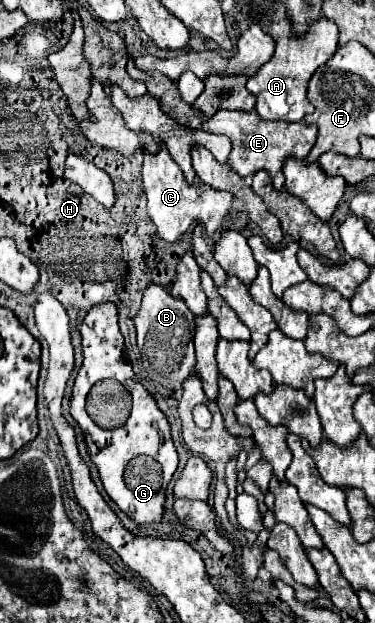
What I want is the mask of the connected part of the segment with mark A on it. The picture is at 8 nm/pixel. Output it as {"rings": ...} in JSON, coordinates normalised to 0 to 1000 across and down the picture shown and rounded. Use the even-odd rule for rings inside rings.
{"rings":[[[853,27],[837,34],[811,56],[789,56],[779,50],[773,30],[725,34],[704,40],[709,53],[731,59],[736,82],[709,98],[683,120],[672,120],[656,133],[656,143],[683,152],[683,178],[709,194],[805,194],[811,185],[837,181],[837,172],[816,159],[816,136],[853,104],[864,104],[901,75],[901,43],[891,34],[869,34],[869,27]]]}

